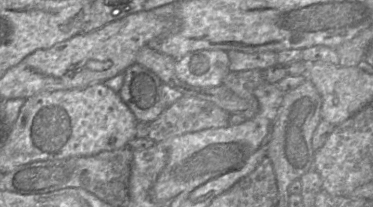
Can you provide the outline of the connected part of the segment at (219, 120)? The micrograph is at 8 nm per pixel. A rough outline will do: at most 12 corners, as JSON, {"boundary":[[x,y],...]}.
{"boundary":[[183,95],[149,123],[155,143],[229,126],[212,102]]}

